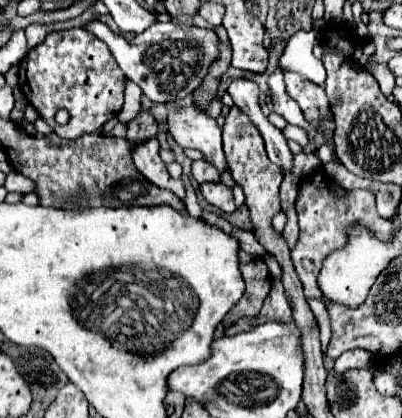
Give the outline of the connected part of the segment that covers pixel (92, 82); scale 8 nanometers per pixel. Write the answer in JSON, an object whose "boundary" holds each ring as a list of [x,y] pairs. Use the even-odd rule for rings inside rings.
{"boundary":[[[82,28],[50,32],[42,44],[22,58],[18,80],[22,94],[60,138],[78,138],[98,132],[108,120],[118,116],[124,104],[122,70],[118,70],[108,46]],[[58,108],[70,112],[70,122],[66,126],[58,126],[54,120]]]}

